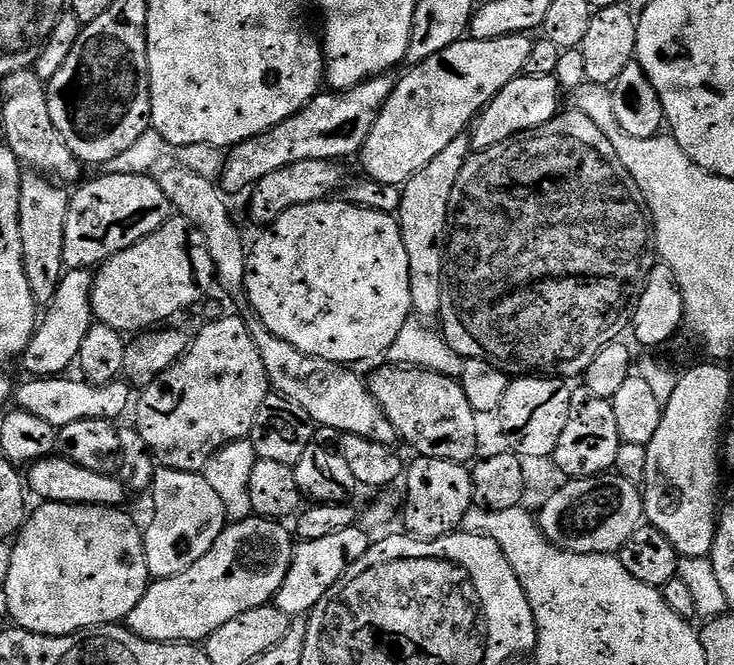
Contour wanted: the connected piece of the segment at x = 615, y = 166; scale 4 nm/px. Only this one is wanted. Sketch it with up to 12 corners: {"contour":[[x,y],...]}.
{"contour":[[586,114],[473,152],[443,338],[583,377],[629,331],[652,212]]}

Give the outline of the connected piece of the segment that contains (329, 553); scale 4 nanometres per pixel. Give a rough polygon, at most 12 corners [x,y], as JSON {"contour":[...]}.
{"contour":[[363,527],[301,541],[275,607],[311,613],[369,549]]}

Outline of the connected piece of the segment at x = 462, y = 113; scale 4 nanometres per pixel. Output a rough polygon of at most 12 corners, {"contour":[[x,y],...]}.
{"contour":[[528,34],[465,38],[397,79],[358,153],[403,186],[524,72]]}

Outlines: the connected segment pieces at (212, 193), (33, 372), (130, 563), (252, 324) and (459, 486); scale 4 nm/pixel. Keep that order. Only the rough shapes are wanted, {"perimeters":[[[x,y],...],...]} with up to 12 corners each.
{"perimeters":[[[183,166],[162,194],[205,236],[216,284],[244,292],[250,252],[217,181]],[[73,268],[22,353],[32,378],[64,376],[92,329],[93,273]],[[44,502],[15,537],[11,623],[120,624],[150,577],[123,507]],[[254,314],[271,391],[320,428],[395,445],[359,371],[290,346]],[[421,455],[407,531],[449,536],[474,506],[469,465]]]}

